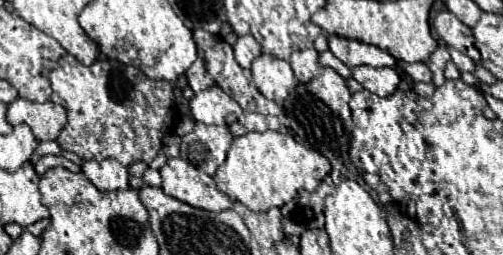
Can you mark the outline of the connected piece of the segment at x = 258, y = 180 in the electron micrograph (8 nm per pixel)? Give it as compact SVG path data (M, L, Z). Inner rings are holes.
M247 132L233 140L227 160L217 168L215 184L231 200L245 204L255 212L265 212L273 206L283 206L293 200L299 190L315 190L331 172L329 160L313 148L299 144L291 134L281 132Z

